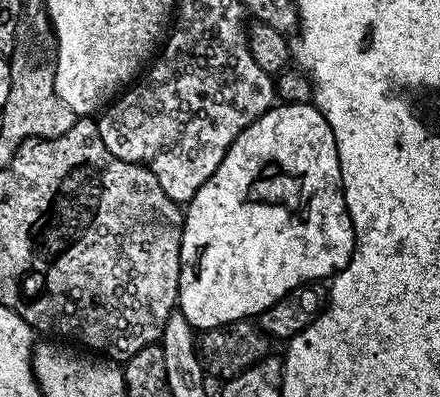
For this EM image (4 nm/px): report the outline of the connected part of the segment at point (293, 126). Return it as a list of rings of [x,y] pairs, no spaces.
[[[310,102],[275,104],[232,140],[220,168],[185,207],[177,309],[198,332],[250,320],[300,284],[337,274],[353,254],[354,225],[342,191],[342,169],[328,120]]]

